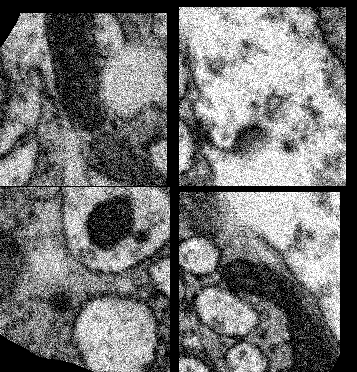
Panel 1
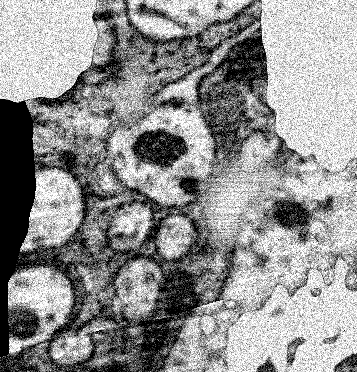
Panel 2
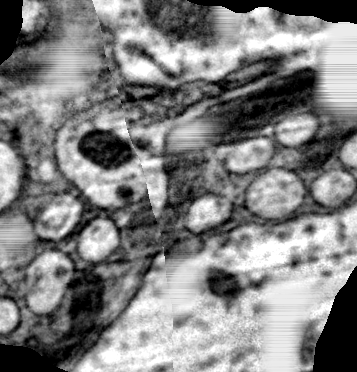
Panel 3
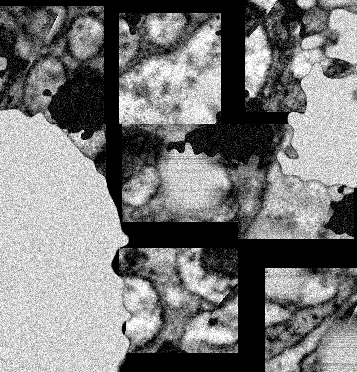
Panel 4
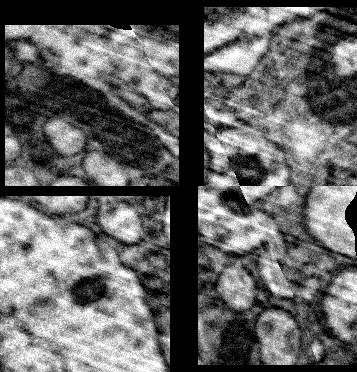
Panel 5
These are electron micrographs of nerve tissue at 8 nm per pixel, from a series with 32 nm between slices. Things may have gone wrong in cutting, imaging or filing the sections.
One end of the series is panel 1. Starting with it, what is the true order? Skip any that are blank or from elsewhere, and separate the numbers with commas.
1, 4, 5, 3, 2

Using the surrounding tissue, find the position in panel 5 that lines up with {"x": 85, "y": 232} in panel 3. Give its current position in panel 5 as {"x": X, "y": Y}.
{"x": 251, "y": 283}

